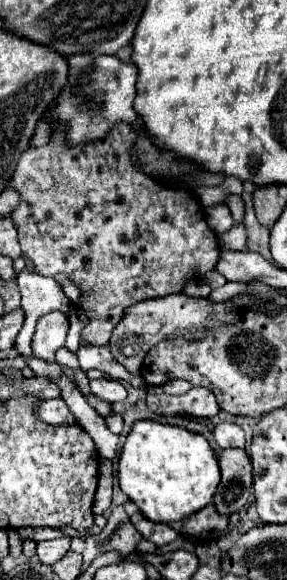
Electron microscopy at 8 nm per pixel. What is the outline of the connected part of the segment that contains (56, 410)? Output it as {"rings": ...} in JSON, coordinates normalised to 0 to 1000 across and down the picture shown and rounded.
{"rings":[[[153,686],[132,690],[125,697],[125,717],[181,734],[244,734],[244,731],[272,731],[265,717],[251,714],[251,707],[230,700],[230,693],[216,686]]]}

